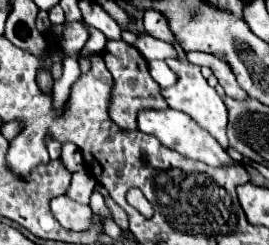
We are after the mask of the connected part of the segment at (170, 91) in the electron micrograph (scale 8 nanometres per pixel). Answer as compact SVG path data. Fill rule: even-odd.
M182 51L182 59L166 59L166 65L176 73L178 81L164 89L160 87L162 91L162 97L166 99L168 107L170 109L176 109L176 111L182 111L186 115L190 115L202 129L206 129L214 139L218 139L218 143L222 147L228 147L228 137L226 137L226 123L228 123L228 111L226 111L226 105L222 101L222 97L216 93L216 89L212 89L206 79L202 77L200 73L200 67L192 65L186 57L184 57L184 51Z

